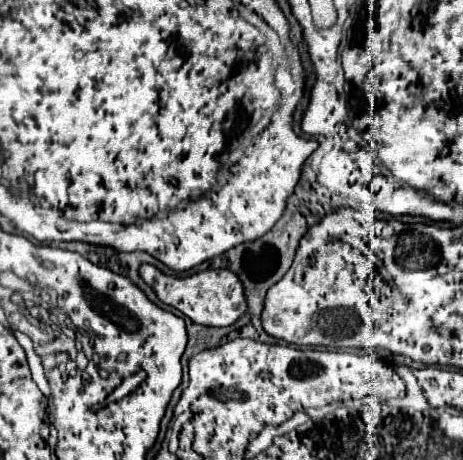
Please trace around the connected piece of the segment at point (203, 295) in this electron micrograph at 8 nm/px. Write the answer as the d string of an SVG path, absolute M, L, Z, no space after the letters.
M141 265L139 273L141 273L141 279L147 285L151 285L151 289L157 293L157 297L163 303L179 309L183 315L187 315L193 323L199 323L199 325L209 325L209 327L233 325L247 309L247 303L243 297L243 285L239 277L229 269L219 269L219 271L209 269L189 277L169 277L153 265Z

